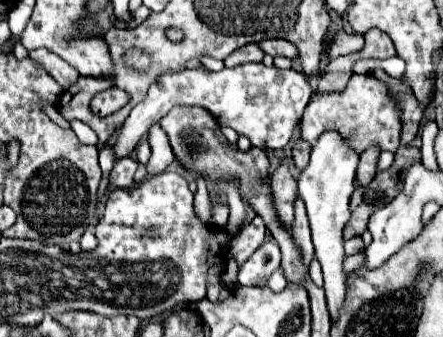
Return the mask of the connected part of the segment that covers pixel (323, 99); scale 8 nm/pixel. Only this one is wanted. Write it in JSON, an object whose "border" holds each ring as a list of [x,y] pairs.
{"border":[[[351,75],[345,89],[339,93],[313,93],[303,113],[301,139],[311,147],[313,143],[317,143],[319,135],[329,129],[341,131],[341,135],[345,135],[345,143],[353,143],[359,155],[371,145],[379,147],[381,151],[395,153],[399,149],[401,113],[397,109],[397,103],[389,99],[385,83],[377,81],[373,75]]]}

